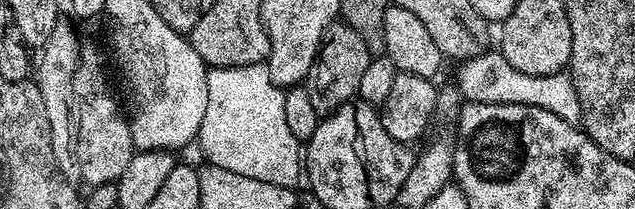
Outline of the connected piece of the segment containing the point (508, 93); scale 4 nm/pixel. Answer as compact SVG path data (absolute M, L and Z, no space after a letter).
M487 52L467 58L461 65L458 82L462 85L463 99L466 102L499 102L500 104L524 104L544 108L565 122L577 123L582 117L582 105L574 87L573 77L569 73L552 76L528 76L528 72L516 72L500 52Z

